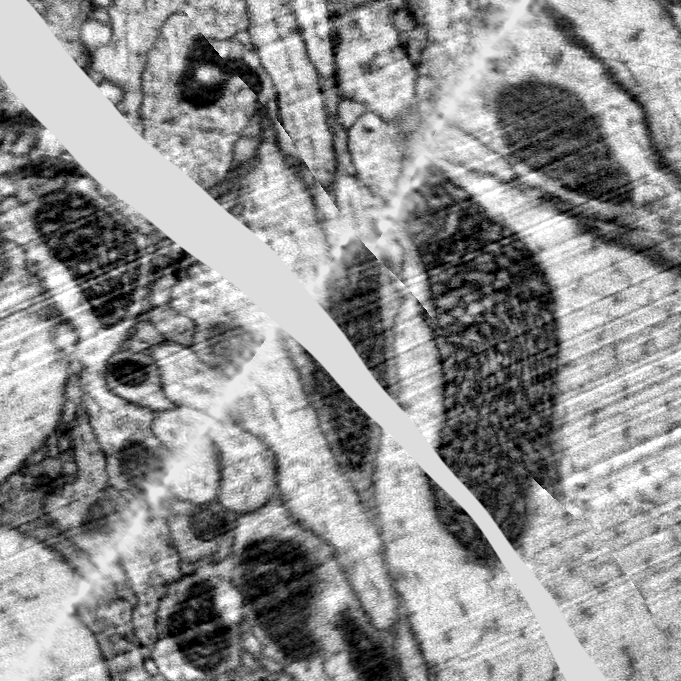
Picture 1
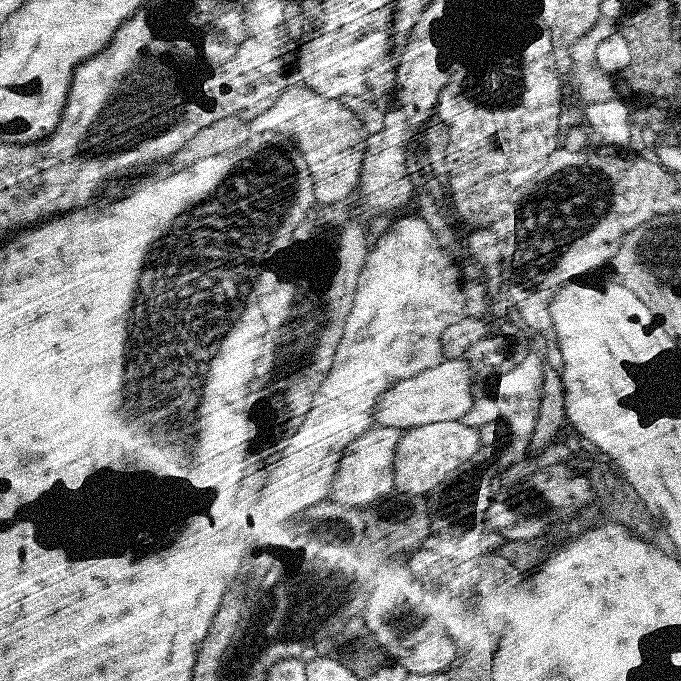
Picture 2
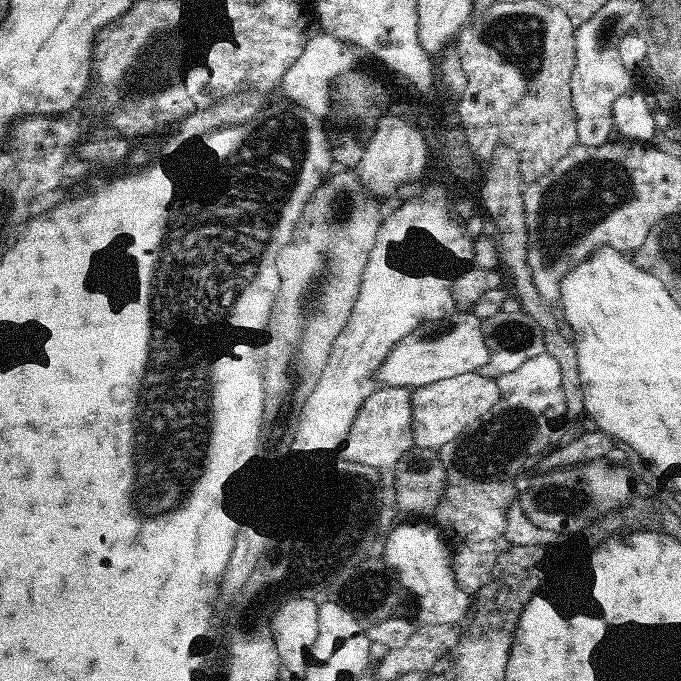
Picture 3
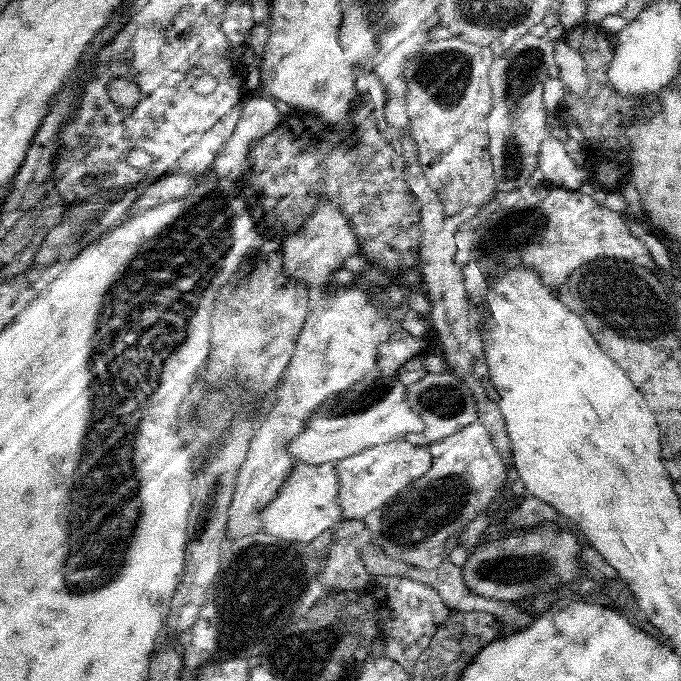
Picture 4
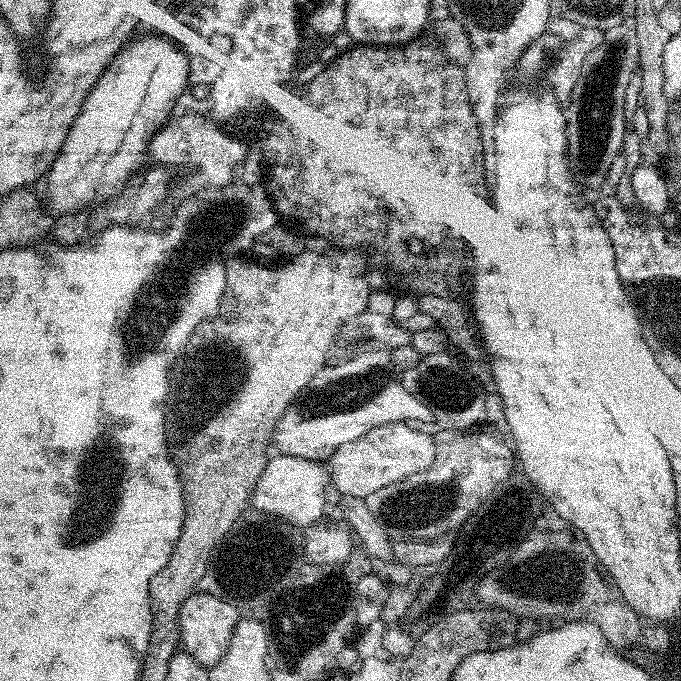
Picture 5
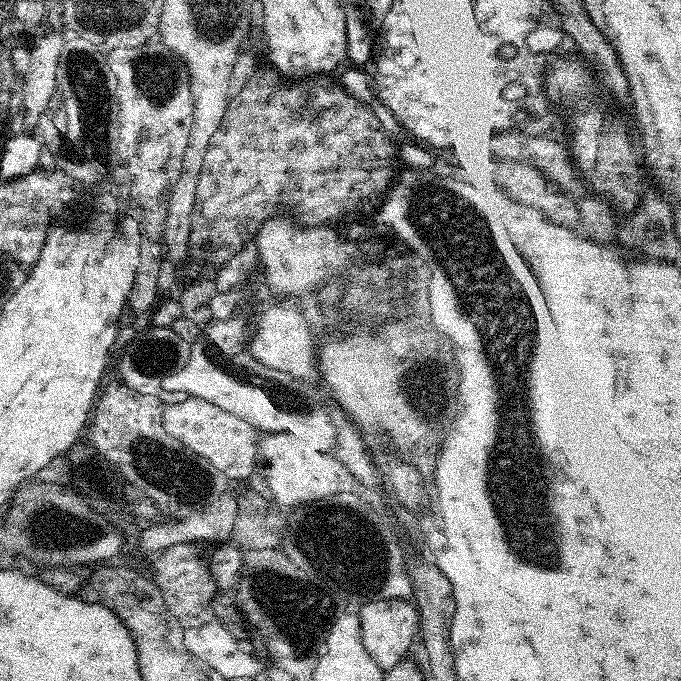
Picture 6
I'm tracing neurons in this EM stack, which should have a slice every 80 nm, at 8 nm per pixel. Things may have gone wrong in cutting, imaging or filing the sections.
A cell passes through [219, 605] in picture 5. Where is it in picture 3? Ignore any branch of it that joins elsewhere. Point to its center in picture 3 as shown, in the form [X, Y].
[295, 627]

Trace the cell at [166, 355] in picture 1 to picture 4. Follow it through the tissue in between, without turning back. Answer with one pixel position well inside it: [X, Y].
[375, 412]

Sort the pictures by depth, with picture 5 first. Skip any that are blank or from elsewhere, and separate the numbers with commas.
5, 6, 4, 3, 2, 1

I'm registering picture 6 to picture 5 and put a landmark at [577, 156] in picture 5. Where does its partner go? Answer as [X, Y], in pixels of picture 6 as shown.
[109, 165]

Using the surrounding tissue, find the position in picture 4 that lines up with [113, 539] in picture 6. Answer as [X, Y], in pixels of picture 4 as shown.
[482, 578]

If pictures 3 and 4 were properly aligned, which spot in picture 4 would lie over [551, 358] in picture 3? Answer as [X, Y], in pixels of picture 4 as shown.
[485, 427]

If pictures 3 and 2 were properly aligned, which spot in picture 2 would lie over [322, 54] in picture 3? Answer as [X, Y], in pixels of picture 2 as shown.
[308, 98]

